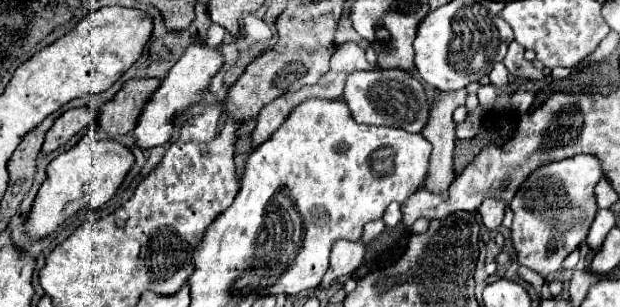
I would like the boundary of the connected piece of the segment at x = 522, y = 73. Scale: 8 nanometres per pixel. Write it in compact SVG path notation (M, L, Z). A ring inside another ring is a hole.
M512 41L510 43L510 47L508 47L508 53L506 53L506 57L504 57L504 65L510 69L510 73L514 75L514 77L518 77L518 79L530 79L530 81L542 81L546 75L544 75L544 71L542 69L536 69L534 65L532 65L532 61L526 61L524 59L524 47L522 45L518 45L516 41Z

